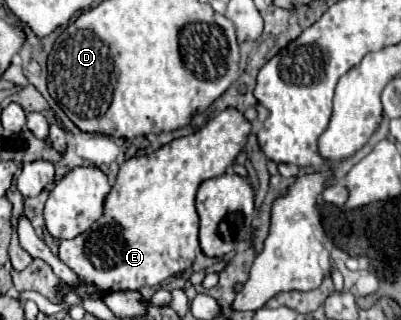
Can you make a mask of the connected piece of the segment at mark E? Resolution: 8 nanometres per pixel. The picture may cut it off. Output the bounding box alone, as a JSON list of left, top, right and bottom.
[58,109,252,291]

